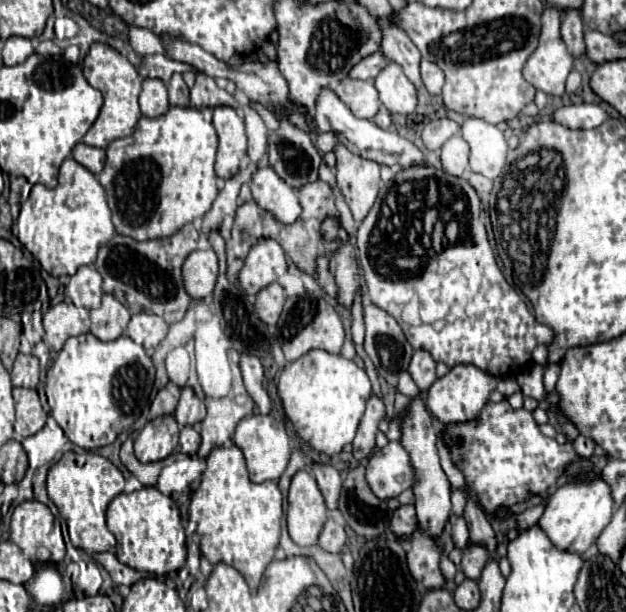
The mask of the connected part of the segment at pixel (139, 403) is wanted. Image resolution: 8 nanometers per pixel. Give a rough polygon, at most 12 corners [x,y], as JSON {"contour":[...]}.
{"contour":[[129,336],[69,338],[49,416],[85,450],[149,404],[155,368]]}

